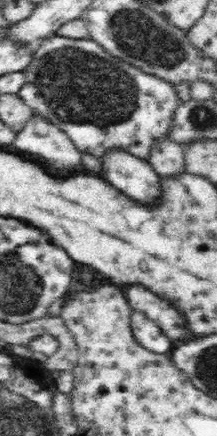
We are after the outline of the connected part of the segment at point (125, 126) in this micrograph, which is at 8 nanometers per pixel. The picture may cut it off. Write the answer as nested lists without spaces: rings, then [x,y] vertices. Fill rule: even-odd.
[[[52,35],[34,51],[30,63],[24,68],[25,81],[18,95],[32,110],[32,116],[41,116],[57,124],[82,152],[95,158],[104,158],[109,150],[122,150],[143,161],[148,161],[151,149],[173,130],[175,112],[182,103],[174,82],[154,74],[147,74],[121,58],[103,52],[104,48],[93,39],[73,39]]]

